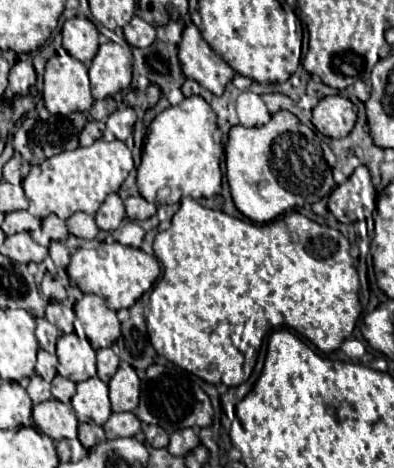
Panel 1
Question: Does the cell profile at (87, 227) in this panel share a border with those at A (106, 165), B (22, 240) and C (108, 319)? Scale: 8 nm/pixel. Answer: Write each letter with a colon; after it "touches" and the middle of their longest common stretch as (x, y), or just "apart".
A: touches (80, 211)
B: apart
C: apart

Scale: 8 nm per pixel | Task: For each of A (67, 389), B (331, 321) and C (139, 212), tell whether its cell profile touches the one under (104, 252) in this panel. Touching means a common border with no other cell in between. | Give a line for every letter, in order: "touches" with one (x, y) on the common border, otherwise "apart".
A: apart
B: touches (161, 270)
C: apart

